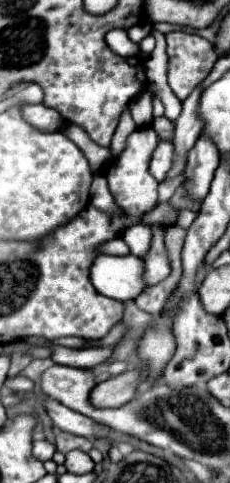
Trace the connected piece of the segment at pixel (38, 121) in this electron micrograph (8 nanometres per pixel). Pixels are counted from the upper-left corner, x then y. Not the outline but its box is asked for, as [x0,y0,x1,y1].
[23,103,63,131]

